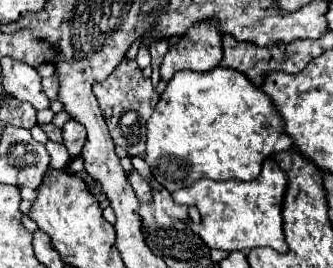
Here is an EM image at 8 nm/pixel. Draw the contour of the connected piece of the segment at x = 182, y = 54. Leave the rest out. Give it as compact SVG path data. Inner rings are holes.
M211 19L207 23L195 23L179 43L171 45L163 65L161 81L169 83L171 77L181 69L211 71L221 61L221 33L217 23Z

